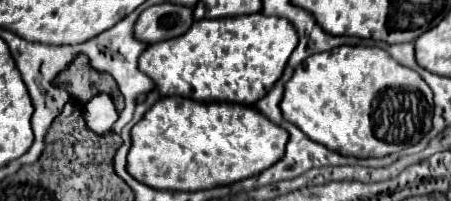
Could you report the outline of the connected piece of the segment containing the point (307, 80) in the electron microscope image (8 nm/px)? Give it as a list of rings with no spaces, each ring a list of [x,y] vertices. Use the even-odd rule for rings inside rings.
[[[336,47],[304,59],[286,83],[280,109],[286,121],[294,123],[312,141],[352,157],[386,157],[408,145],[416,145],[432,129],[432,91],[412,69],[394,61],[380,47]]]

